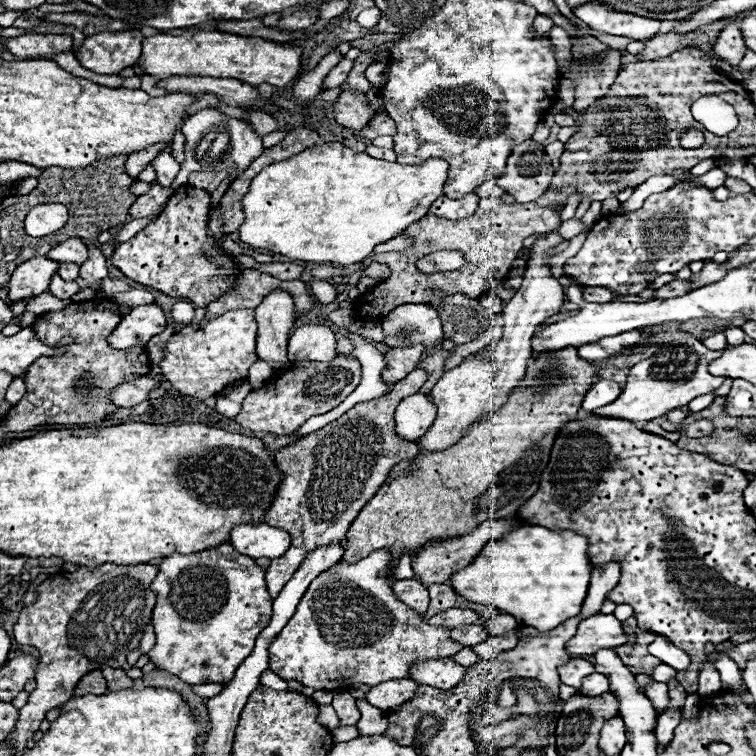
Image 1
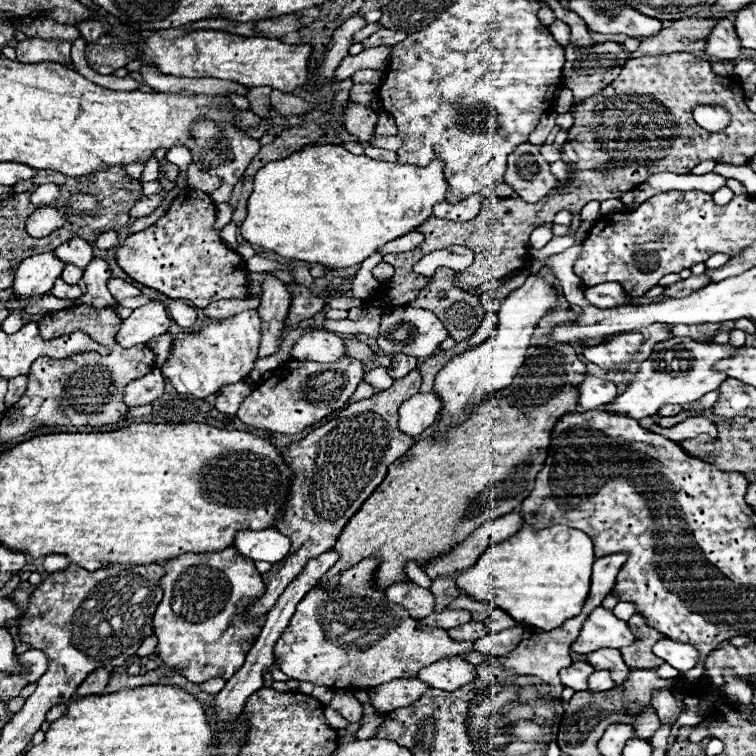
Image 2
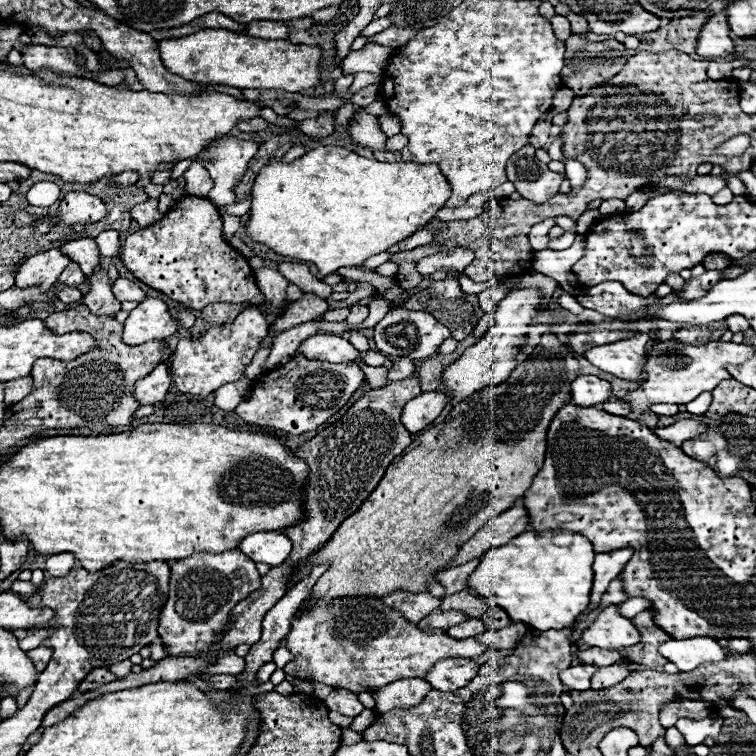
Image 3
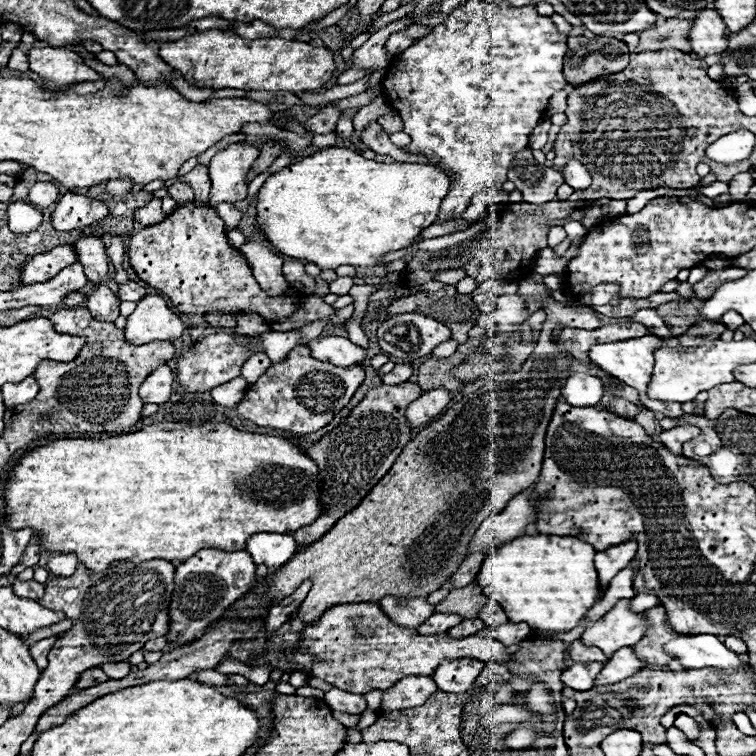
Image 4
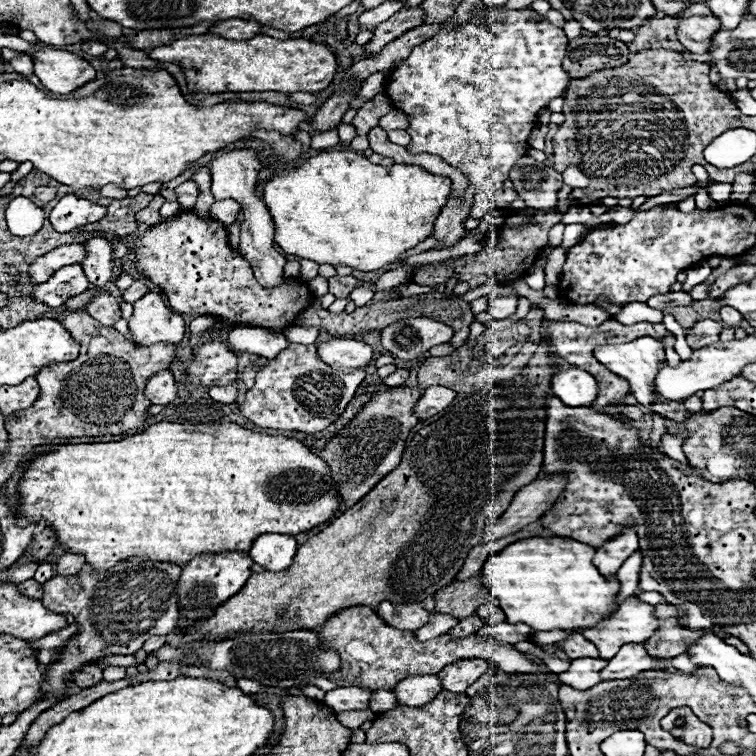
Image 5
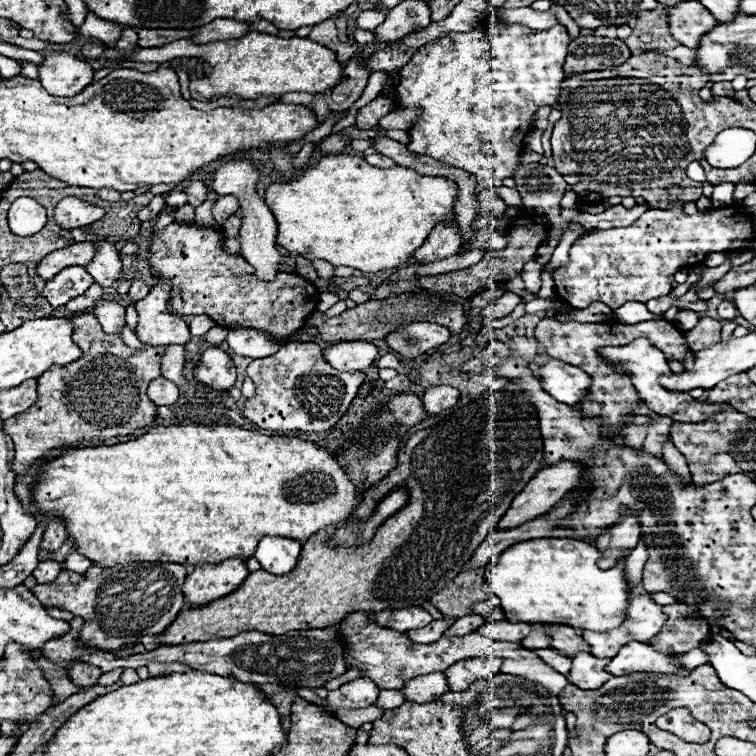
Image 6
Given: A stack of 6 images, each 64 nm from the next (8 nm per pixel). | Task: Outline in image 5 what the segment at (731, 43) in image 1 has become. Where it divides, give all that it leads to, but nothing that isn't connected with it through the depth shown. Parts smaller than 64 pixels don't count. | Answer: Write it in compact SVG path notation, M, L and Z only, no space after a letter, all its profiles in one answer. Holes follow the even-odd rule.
M690 4L678 16L678 40L688 52L706 54L710 50L710 38L720 28L720 20L710 12L706 4Z

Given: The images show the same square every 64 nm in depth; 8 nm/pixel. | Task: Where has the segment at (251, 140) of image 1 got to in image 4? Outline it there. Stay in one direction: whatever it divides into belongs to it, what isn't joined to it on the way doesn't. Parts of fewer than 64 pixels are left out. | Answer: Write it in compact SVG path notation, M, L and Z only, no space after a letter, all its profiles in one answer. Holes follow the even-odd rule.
M230 144L210 160L208 168L212 178L212 204L238 202L248 196L248 172L258 154L260 152L254 146Z

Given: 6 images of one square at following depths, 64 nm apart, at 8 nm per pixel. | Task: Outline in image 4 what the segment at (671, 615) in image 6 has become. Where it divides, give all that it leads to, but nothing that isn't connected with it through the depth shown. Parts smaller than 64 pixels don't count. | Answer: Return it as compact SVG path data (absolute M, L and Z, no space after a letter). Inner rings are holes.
M662 606L650 608L644 616L652 624L652 628L634 646L634 650L642 660L646 660L646 664L664 666L664 664L668 664L672 660L672 656L668 652L664 652L664 644L668 640L676 640L676 636L682 636L682 634L674 632L672 626L666 622L666 610Z

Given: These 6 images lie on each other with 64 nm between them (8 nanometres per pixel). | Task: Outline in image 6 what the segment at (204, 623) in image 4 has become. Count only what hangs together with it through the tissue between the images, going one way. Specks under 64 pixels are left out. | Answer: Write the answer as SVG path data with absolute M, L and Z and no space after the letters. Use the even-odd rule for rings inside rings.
M224 560L222 564L196 564L194 572L186 576L184 598L186 604L202 606L220 596L234 592L248 576L244 560Z

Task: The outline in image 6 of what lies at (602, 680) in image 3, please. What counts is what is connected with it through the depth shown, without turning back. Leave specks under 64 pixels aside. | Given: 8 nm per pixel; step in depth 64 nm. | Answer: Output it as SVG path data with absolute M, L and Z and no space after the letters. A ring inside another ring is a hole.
M628 642L606 666L606 672L612 676L626 676L632 672L680 674L680 670L684 670L680 666L680 654L664 654L646 642Z

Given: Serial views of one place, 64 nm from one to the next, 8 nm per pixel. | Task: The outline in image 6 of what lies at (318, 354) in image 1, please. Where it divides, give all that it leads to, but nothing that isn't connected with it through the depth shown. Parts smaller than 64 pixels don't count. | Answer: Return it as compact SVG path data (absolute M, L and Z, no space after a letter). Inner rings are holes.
M338 342L330 348L324 350L326 362L342 372L356 372L356 370L366 370L376 362L378 358L378 348L370 342Z

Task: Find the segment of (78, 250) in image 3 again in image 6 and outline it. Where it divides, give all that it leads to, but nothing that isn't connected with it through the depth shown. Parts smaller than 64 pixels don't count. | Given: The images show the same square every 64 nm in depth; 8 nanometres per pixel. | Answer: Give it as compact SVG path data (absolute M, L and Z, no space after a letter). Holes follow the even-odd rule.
M94 242L98 246L96 258L88 264L88 274L94 278L96 284L102 288L112 288L122 278L122 260L114 244L110 242Z

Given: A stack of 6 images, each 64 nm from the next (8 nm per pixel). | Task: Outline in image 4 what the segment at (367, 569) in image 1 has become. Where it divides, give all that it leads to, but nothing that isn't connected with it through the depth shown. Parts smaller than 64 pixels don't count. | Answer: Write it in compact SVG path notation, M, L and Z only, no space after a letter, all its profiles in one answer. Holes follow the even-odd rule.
M338 604L322 614L314 624L306 624L302 630L304 640L300 652L316 656L312 664L312 676L330 682L336 688L348 688L352 692L366 694L370 690L388 690L392 684L406 676L432 676L444 660L476 658L482 662L498 662L506 668L514 664L512 654L498 640L484 636L466 636L464 640L452 640L448 634L420 636L414 628L402 628L382 612L378 604Z

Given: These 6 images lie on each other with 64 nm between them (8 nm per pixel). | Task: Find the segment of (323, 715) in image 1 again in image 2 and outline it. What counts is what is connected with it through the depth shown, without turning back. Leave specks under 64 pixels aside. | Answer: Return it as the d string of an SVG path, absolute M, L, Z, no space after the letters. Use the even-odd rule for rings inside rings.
M328 706L324 708L324 716L326 716L326 722L328 722L332 728L338 728L338 730L340 730L340 728L346 728L346 726L350 724L350 722L344 720L336 710L332 710L332 708L328 708Z

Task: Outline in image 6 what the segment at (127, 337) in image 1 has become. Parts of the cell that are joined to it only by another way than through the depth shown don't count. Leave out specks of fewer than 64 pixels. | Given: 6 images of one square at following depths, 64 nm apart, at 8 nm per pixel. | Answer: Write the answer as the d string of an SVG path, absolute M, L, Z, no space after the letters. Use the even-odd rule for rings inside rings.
M156 280L150 288L150 294L136 302L136 312L140 316L136 334L148 346L170 346L170 344L188 344L189 327L180 316L168 312L172 282Z

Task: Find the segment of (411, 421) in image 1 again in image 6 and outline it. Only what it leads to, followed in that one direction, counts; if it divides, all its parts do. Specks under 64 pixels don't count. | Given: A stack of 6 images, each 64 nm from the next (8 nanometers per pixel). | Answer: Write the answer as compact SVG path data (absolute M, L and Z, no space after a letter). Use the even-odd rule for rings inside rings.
M436 386L436 388L428 388L422 396L424 402L424 410L428 414L440 414L444 410L450 410L456 406L460 398L460 392L456 388L448 388L448 386Z

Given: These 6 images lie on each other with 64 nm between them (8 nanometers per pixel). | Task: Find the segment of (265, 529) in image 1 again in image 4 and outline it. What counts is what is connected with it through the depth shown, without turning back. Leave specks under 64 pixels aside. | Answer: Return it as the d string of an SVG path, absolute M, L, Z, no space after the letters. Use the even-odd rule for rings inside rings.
M256 534L246 542L246 552L256 564L266 564L268 568L282 568L296 552L296 542L290 534Z

